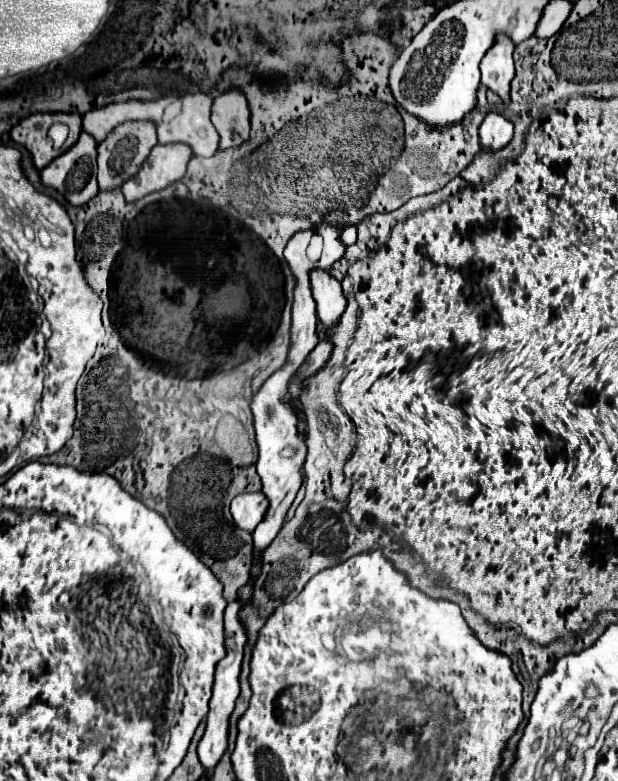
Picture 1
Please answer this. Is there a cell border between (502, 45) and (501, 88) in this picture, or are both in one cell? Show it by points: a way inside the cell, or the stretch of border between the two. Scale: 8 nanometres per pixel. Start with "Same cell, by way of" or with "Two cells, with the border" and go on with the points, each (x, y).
Same cell, by way of (500, 67)

